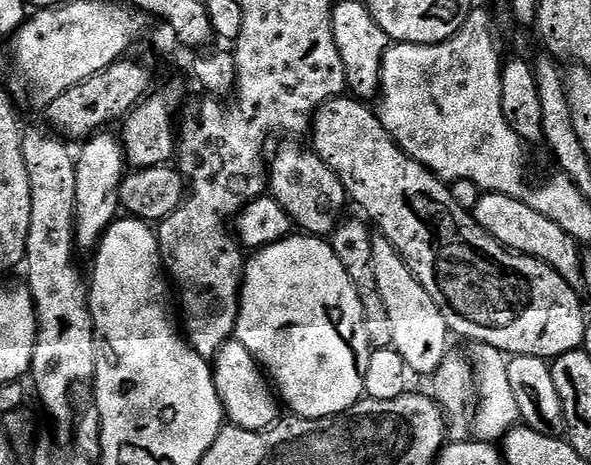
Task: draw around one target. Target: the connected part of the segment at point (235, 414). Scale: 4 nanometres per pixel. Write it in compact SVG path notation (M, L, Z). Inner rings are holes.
M238 340L229 341L221 348L221 352L213 360L213 373L217 396L223 405L226 421L230 425L240 426L246 430L268 430L280 421L281 402L272 383L255 355Z

